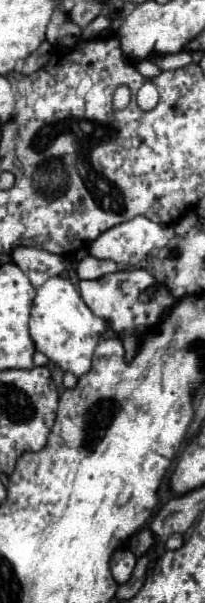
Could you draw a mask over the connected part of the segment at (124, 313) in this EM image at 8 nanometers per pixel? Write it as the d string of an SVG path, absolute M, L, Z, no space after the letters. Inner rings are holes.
M135 269L135 271L115 271L111 275L103 275L99 279L81 281L79 283L79 293L83 295L83 301L87 303L87 307L91 307L91 311L95 315L107 319L109 327L123 339L125 353L127 353L125 359L127 361L135 357L141 335L145 331L149 331L151 327L155 327L167 315L167 311L175 305L175 301L177 301L167 287L163 287L153 275L149 275L143 269ZM147 287L155 287L155 293L149 299L141 299L141 293Z

